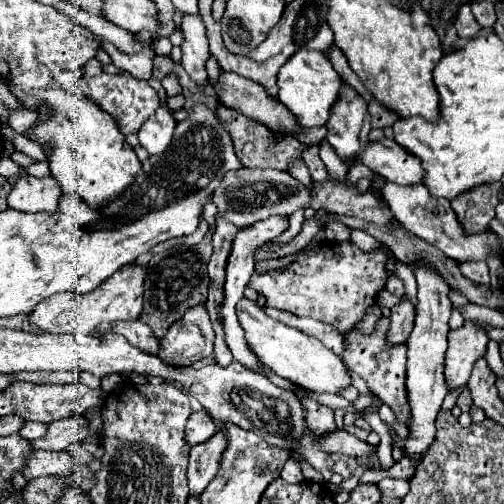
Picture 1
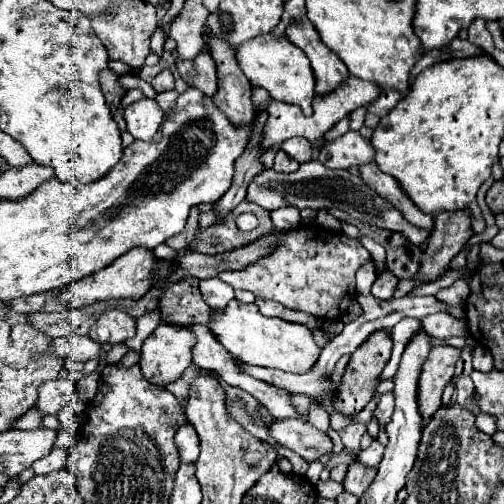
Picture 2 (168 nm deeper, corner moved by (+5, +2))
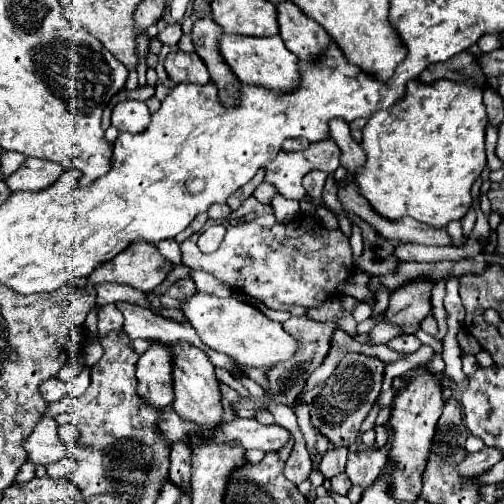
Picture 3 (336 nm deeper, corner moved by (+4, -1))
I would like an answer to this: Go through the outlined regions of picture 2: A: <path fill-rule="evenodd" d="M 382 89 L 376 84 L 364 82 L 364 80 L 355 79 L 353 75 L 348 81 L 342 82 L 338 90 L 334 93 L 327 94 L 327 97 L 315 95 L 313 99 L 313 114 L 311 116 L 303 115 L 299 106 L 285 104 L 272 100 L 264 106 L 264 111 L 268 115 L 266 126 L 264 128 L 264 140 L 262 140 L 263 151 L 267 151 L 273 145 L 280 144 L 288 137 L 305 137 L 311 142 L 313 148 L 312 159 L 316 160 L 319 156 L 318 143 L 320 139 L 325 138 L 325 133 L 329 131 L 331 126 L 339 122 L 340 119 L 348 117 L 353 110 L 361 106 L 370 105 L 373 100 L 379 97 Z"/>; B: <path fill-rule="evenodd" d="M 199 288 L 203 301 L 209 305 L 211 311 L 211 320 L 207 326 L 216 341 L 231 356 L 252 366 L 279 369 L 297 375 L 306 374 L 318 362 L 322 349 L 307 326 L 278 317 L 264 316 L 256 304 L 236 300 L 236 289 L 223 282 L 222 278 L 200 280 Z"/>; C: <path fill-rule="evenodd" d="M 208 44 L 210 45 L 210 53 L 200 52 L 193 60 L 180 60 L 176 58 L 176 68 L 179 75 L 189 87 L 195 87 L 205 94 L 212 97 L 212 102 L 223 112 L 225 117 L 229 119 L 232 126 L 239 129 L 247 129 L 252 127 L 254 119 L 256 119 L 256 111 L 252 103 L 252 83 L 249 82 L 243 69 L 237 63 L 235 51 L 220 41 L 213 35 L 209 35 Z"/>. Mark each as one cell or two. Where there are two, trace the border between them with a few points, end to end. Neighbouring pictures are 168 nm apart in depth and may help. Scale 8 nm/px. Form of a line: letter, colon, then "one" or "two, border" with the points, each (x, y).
A: one
B: two, border (234, 299), (221, 312), (211, 314)
C: two, border (210, 53), (209, 55), (215, 62), (217, 71), (217, 89), (212, 97)

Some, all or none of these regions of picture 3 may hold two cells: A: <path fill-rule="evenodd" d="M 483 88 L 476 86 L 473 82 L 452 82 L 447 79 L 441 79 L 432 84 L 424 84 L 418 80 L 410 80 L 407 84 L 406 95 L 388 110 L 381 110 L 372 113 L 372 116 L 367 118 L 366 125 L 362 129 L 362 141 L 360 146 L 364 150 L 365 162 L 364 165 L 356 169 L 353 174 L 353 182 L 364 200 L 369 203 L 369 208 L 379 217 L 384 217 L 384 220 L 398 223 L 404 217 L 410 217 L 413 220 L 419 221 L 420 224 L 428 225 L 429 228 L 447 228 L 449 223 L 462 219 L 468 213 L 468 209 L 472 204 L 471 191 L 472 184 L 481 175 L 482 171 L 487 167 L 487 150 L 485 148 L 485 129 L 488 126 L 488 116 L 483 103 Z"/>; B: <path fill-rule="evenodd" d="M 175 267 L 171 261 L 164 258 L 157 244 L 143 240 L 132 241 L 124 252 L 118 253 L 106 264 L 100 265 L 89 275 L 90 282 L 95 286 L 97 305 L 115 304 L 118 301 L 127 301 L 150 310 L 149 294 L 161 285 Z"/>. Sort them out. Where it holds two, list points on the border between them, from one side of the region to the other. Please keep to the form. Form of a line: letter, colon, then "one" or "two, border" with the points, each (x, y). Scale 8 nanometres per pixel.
A: one
B: two, border (94, 285), (97, 283), (115, 282), (121, 285), (132, 286), (148, 294)

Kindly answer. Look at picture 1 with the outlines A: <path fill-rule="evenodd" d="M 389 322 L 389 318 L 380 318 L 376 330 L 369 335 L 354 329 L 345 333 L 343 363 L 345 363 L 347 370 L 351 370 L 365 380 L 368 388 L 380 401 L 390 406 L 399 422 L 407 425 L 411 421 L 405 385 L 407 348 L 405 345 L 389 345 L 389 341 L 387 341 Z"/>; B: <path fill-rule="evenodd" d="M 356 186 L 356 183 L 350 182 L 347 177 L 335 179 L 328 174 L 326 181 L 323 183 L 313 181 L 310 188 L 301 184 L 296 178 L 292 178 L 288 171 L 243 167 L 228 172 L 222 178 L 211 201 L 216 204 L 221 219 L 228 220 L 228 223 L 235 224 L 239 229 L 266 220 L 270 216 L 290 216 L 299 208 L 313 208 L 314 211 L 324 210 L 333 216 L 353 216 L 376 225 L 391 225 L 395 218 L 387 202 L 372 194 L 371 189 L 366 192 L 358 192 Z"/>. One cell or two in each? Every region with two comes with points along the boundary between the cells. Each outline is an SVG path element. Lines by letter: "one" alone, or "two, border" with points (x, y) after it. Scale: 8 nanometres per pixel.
A: one
B: one

